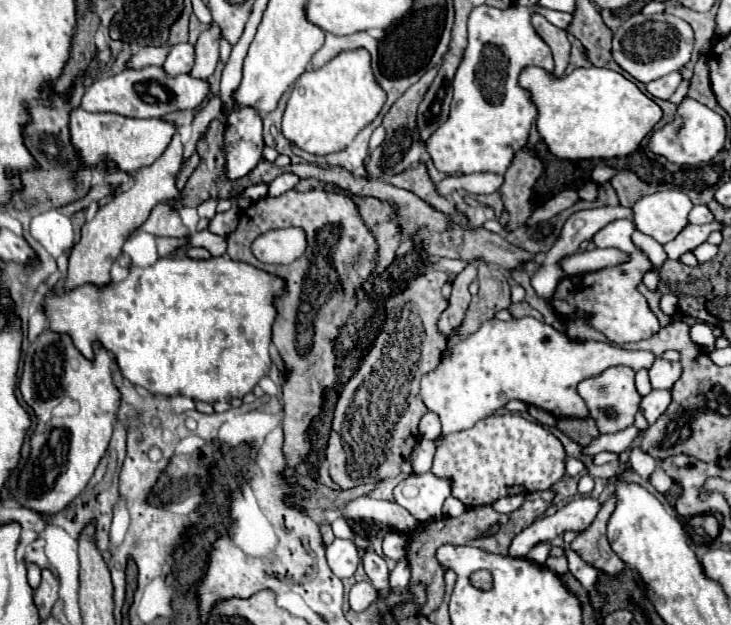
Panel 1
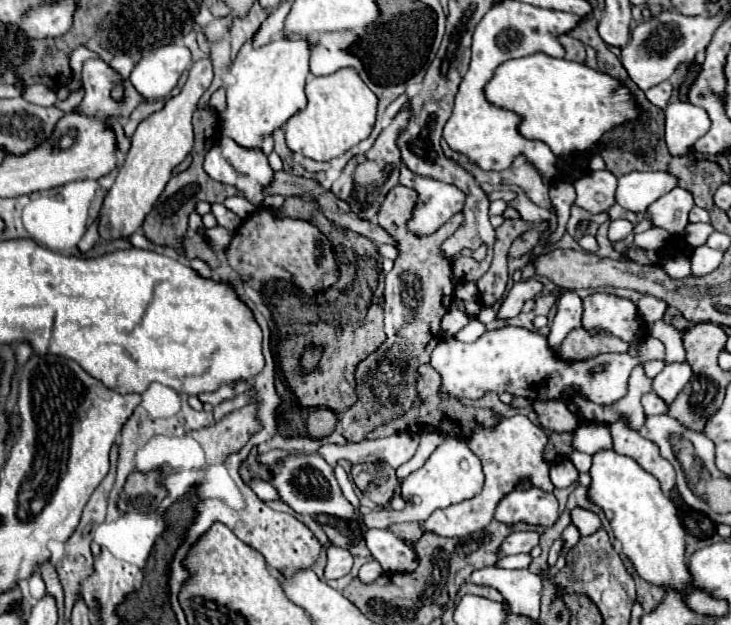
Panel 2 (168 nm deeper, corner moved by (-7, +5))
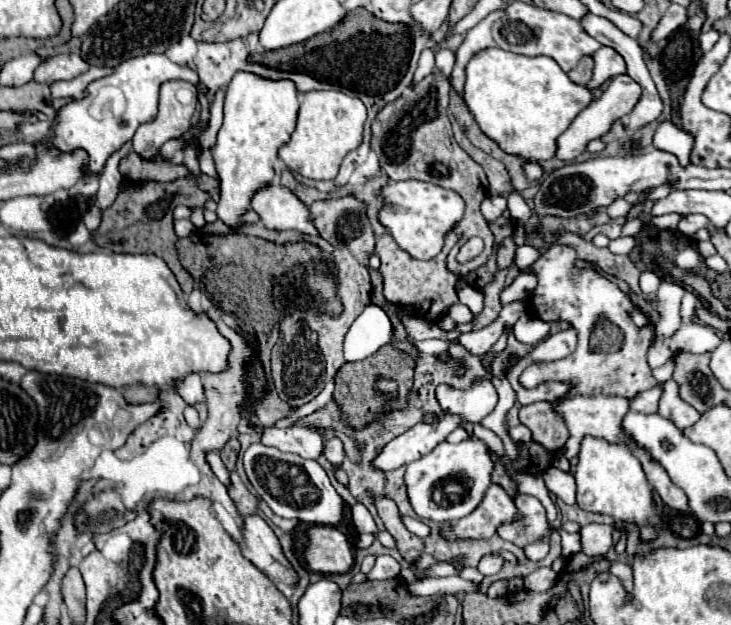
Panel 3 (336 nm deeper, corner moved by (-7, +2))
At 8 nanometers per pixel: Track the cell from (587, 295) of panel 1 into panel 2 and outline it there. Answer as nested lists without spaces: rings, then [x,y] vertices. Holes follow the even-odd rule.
[[[616,219],[616,221],[610,223],[610,241],[624,239],[630,233],[632,233],[632,223],[628,223],[624,219]]]

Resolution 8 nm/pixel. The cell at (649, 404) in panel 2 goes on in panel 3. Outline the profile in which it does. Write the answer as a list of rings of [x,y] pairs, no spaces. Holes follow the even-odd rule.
[[[652,388],[652,390],[646,390],[642,394],[638,394],[630,404],[636,412],[642,412],[642,414],[654,414],[658,410],[658,400],[660,400],[660,394],[662,394],[662,388]]]

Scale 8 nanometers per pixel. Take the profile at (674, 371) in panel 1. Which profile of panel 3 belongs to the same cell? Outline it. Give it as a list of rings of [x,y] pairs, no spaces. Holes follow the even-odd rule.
[[[672,378],[662,384],[662,396],[660,396],[658,414],[672,420],[682,430],[692,426],[700,418],[700,414],[680,398],[680,386]]]

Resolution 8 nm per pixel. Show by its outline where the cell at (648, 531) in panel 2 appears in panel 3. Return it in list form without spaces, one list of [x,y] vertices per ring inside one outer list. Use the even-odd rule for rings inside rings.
[[[586,436],[580,442],[578,464],[574,470],[578,494],[576,502],[586,512],[608,514],[616,522],[636,524],[640,530],[640,542],[652,542],[660,534],[660,510],[654,502],[654,490],[638,462],[638,458],[624,444],[608,444],[606,440],[598,440]]]

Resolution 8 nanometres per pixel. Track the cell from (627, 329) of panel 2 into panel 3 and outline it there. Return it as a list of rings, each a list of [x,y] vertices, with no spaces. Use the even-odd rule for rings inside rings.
[[[552,246],[546,254],[540,256],[530,268],[538,274],[538,286],[532,294],[532,314],[550,322],[550,320],[568,320],[578,332],[578,346],[572,356],[551,363],[540,363],[526,368],[520,376],[522,386],[532,388],[542,380],[556,380],[568,388],[568,398],[572,396],[622,396],[634,400],[640,392],[656,388],[658,382],[652,376],[652,368],[646,362],[646,352],[654,338],[652,322],[632,304],[632,300],[618,290],[608,278],[598,274],[594,268],[578,270],[574,268],[576,252],[570,246]],[[600,320],[616,324],[624,332],[624,344],[618,352],[606,354],[594,352],[590,348],[590,334]]]

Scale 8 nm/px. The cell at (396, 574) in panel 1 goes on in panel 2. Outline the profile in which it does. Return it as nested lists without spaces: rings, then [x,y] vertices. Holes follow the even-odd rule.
[[[368,529],[364,541],[386,573],[412,573],[418,567],[416,553],[388,529]]]

